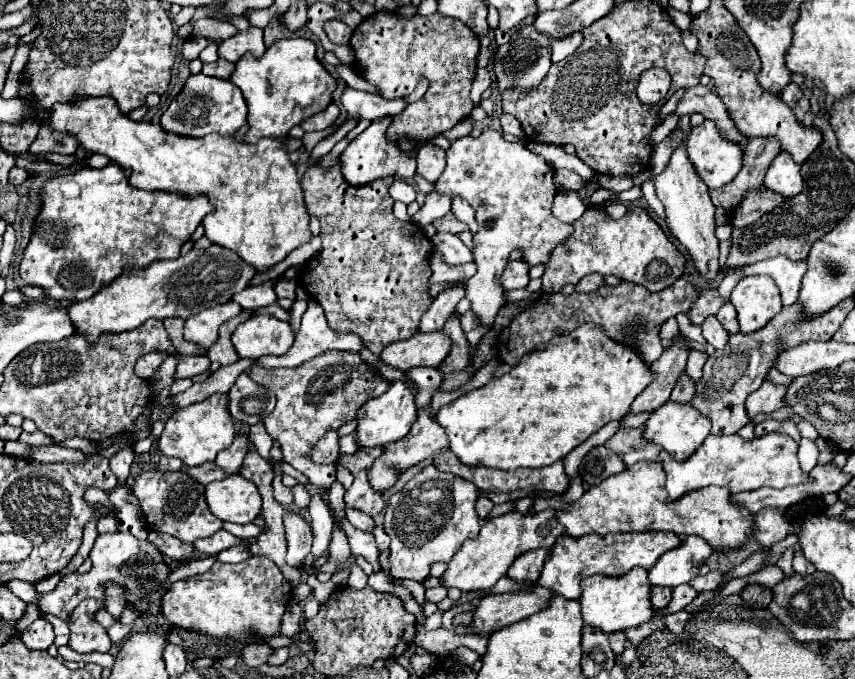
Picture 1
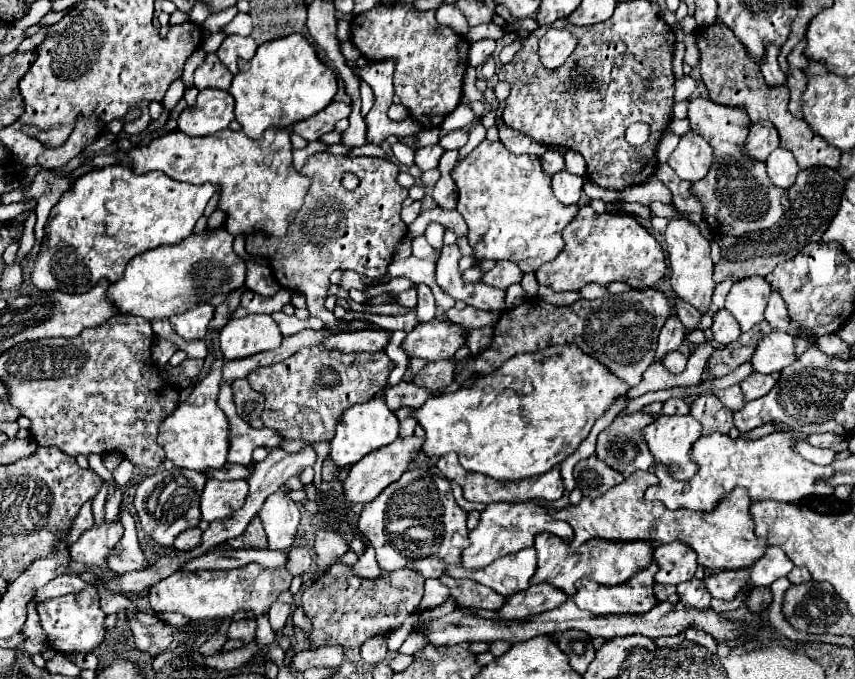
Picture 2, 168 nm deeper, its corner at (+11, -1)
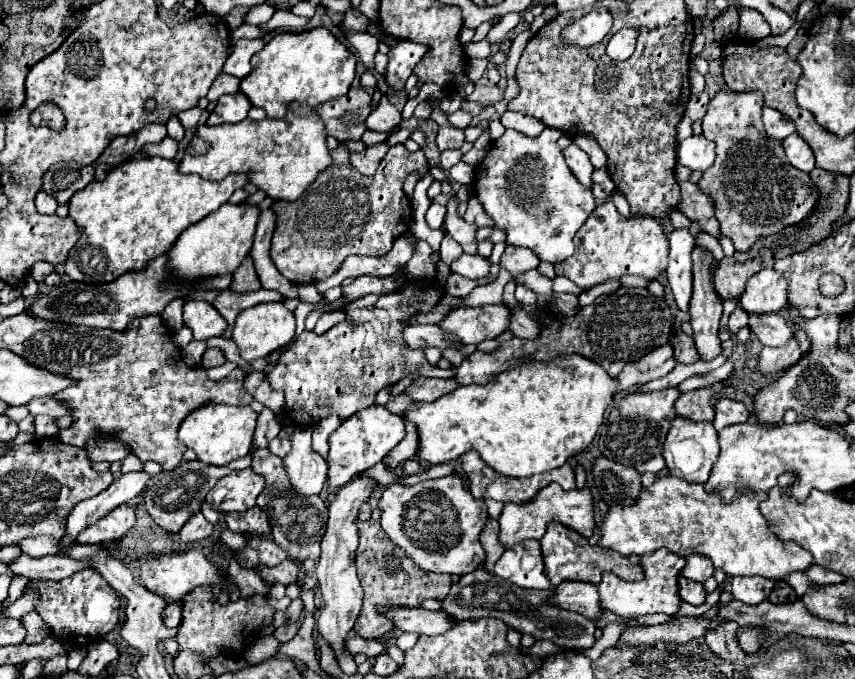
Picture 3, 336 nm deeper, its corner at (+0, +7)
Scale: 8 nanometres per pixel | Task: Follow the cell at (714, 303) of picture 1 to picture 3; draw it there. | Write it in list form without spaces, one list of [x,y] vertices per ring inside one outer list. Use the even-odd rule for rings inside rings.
[[[670,345],[656,347],[648,355],[644,355],[640,361],[630,361],[622,369],[622,373],[616,377],[618,389],[628,389],[632,385],[644,385],[652,379],[664,377],[674,369],[674,351]]]

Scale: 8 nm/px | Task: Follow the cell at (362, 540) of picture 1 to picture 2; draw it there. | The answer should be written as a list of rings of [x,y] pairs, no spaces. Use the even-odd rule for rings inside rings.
[[[305,347],[289,359],[255,369],[247,375],[251,389],[265,395],[265,411],[261,421],[275,429],[283,439],[293,441],[329,441],[341,413],[357,403],[365,403],[379,395],[387,383],[393,361],[385,353],[329,353],[327,349]]]

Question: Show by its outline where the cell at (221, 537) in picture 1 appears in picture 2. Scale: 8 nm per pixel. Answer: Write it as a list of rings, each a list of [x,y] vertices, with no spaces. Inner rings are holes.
[[[199,527],[197,529],[189,529],[189,531],[181,533],[181,537],[177,537],[177,541],[173,543],[173,547],[177,551],[191,551],[197,545],[201,545],[201,537],[203,537],[203,531]]]

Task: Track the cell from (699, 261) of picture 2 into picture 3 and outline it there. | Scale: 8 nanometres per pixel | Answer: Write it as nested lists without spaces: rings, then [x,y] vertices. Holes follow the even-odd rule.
[[[696,247],[692,251],[692,261],[694,261],[694,291],[692,291],[692,299],[690,299],[690,325],[692,325],[692,335],[694,335],[694,343],[696,349],[700,353],[702,361],[712,361],[716,355],[722,353],[722,345],[718,339],[718,329],[720,329],[720,317],[722,317],[722,301],[716,297],[716,291],[712,289],[712,263],[714,257],[710,251]]]

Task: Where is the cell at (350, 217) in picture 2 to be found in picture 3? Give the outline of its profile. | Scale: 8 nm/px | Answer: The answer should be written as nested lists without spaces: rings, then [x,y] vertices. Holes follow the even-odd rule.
[[[354,141],[348,145],[340,143],[338,149],[330,151],[332,165],[328,169],[324,169],[312,185],[308,185],[308,189],[304,191],[304,197],[296,199],[296,201],[278,201],[272,207],[278,213],[278,225],[276,225],[276,231],[272,237],[270,259],[274,261],[276,269],[288,281],[292,281],[296,285],[316,283],[318,279],[324,279],[324,277],[336,273],[348,255],[382,257],[392,249],[394,241],[408,231],[412,207],[410,207],[410,201],[408,201],[402,185],[404,185],[404,179],[408,177],[408,173],[412,173],[416,169],[420,169],[422,175],[426,175],[428,159],[426,159],[424,151],[420,149],[416,153],[410,153],[404,145],[394,145],[394,147],[390,147],[386,157],[382,159],[378,171],[372,177],[366,177],[348,163],[350,151],[352,149],[362,151],[364,147],[366,147],[364,143],[354,143]]]

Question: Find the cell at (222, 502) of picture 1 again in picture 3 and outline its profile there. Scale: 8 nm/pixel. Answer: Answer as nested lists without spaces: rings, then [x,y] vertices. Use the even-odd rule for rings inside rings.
[[[242,469],[222,477],[206,495],[206,501],[220,513],[246,511],[254,507],[256,497],[262,493],[262,489],[264,477],[260,477],[252,469]]]

